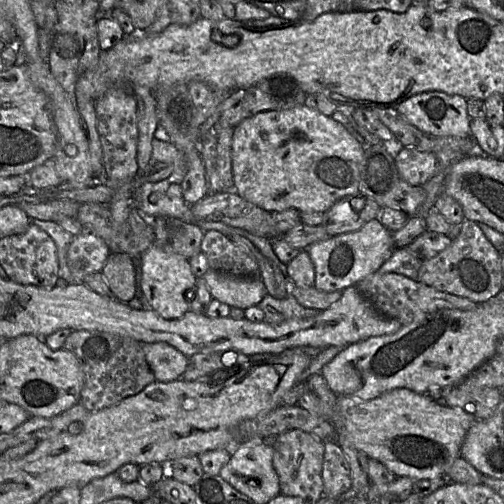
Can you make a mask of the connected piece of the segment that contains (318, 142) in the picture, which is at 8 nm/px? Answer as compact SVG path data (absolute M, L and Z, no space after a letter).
M304 105L263 111L244 119L234 128L232 172L235 192L269 212L295 209L299 212L326 212L338 201L359 193L360 164L364 147L339 122Z

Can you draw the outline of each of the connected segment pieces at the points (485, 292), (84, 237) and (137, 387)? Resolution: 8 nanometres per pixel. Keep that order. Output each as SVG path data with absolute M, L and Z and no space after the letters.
M465 218L461 231L451 244L436 256L421 262L418 270L418 281L437 290L461 296L475 303L481 303L496 296L502 290L502 266L498 250L488 241L477 222Z
M83 229L74 236L67 252L67 263L72 276L83 283L86 276L102 272L111 254L102 238L91 230Z
M72 331L63 349L72 352L84 372L84 387L80 402L90 412L113 406L123 399L140 393L156 381L147 363L143 343L128 337L104 332Z

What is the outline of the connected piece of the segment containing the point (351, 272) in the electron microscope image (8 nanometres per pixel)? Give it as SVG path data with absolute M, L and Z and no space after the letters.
M375 218L366 222L356 231L330 236L312 244L308 248L308 252L315 268L313 286L325 292L343 291L378 271L397 248L392 233L379 219Z

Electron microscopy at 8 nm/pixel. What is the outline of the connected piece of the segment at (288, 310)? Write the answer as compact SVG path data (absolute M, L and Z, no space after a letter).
M267 294L257 306L265 314L264 321L271 325L278 325L292 318L311 318L321 312L300 305L292 294L284 299L276 299Z

